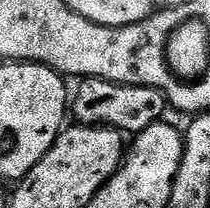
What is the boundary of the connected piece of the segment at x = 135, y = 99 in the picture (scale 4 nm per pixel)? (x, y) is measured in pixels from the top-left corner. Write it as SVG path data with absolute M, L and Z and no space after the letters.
M87 78L76 83L75 89L71 94L71 114L82 126L106 126L112 130L121 131L125 136L136 136L141 134L151 124L162 121L166 117L167 103L165 95L160 94L155 88L146 86L120 86L114 82L108 82L102 78Z

